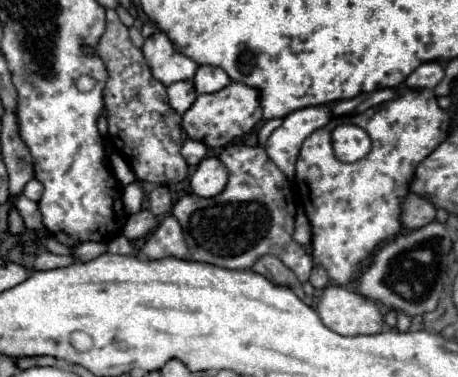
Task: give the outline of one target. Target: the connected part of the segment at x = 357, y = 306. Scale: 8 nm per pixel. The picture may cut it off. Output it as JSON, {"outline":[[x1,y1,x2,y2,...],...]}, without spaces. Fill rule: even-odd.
{"outline":[[326,286,316,312,320,320,340,336,378,334,384,326,378,304,342,286]]}

